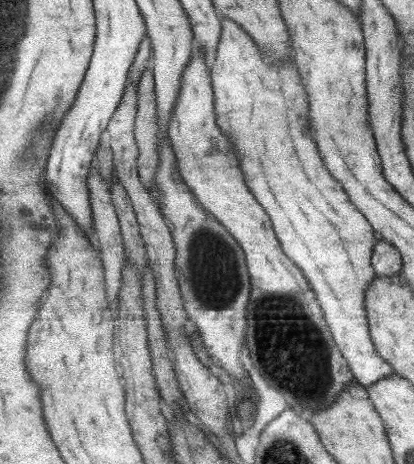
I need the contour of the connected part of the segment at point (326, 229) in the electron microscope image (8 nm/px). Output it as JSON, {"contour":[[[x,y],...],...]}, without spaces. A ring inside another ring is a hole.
{"contour":[[[222,18],[220,41],[212,58],[212,85],[215,85],[218,123],[238,153],[244,181],[270,216],[283,252],[302,270],[316,292],[324,319],[353,377],[360,385],[368,387],[393,375],[392,365],[380,356],[370,337],[364,307],[366,289],[377,275],[371,262],[377,239],[370,222],[322,163],[310,133],[308,95],[304,93],[296,65],[290,61],[270,63],[260,51],[260,45],[256,45],[244,28]]]}

